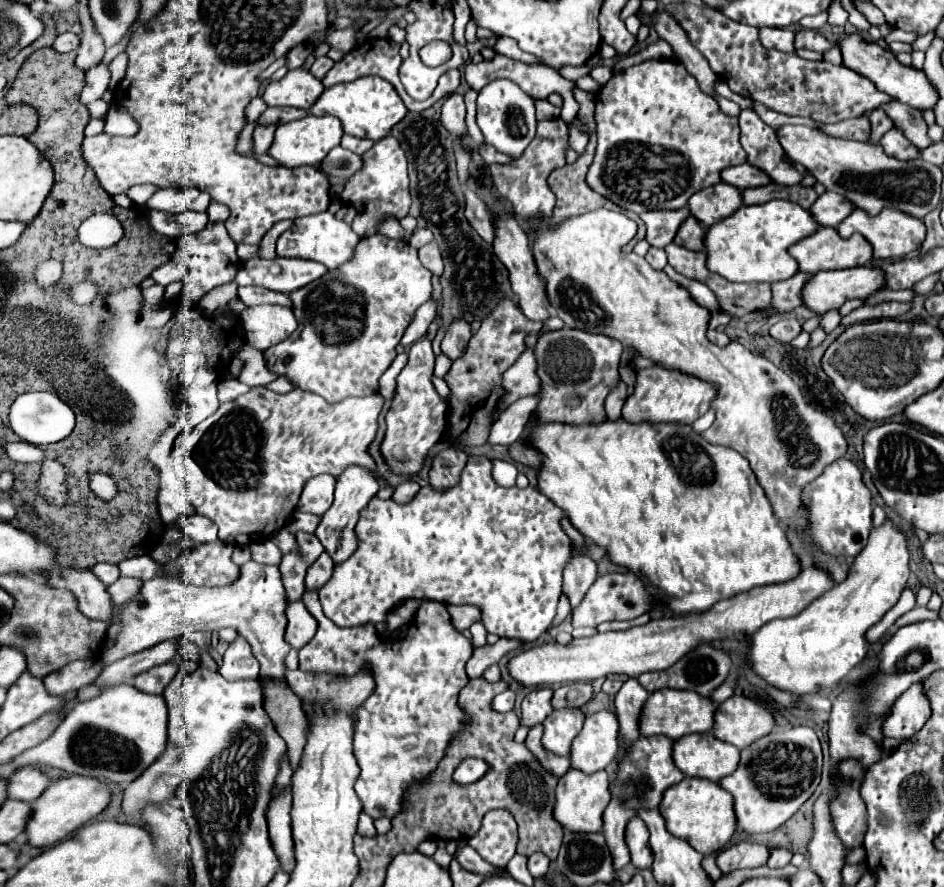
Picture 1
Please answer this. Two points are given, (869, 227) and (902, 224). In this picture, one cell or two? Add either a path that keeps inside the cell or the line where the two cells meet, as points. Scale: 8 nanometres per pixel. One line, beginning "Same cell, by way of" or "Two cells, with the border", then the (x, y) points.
Same cell, by way of (885, 229)

